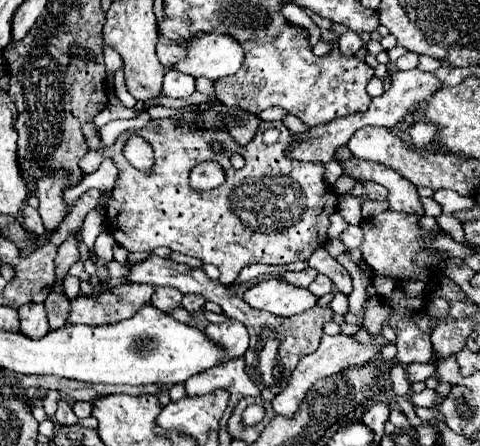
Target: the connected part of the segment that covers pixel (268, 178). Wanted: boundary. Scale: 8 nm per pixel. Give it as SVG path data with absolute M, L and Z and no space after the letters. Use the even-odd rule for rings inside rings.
M163 118L163 120L151 120L143 130L129 130L123 132L117 142L111 148L105 148L101 140L95 134L95 128L91 122L83 126L83 134L87 138L87 144L91 150L99 148L103 150L105 158L113 158L119 168L119 176L115 182L115 192L111 202L105 208L105 226L115 236L115 240L125 246L129 252L151 252L159 246L169 246L173 252L181 252L187 256L195 256L205 264L213 264L221 272L221 282L229 286L241 268L249 264L289 264L295 260L309 260L309 256L327 244L327 228L329 228L329 216L337 212L337 194L335 190L323 180L325 166L321 162L293 162L293 158L285 158L285 146L293 142L295 134L283 124L283 122L261 122L255 138L247 146L237 146L233 138L223 130L207 130L201 132L199 128L185 124L183 120L177 124L175 118ZM267 128L277 128L281 132L279 140L275 144L263 142L263 132ZM129 136L141 136L145 138L155 152L155 166L149 174L139 172L133 168L125 156L123 146ZM213 142L219 142L223 146L221 152L215 152L211 148ZM239 152L245 158L245 168L235 170L229 162L229 158ZM205 160L217 160L225 170L225 184L213 190L195 190L189 184L189 172L199 162Z

